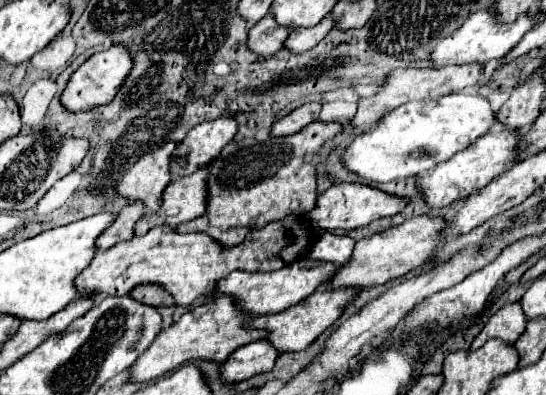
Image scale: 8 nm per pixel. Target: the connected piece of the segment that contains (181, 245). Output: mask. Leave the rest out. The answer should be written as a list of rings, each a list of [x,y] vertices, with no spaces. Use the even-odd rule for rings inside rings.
[[[298,218],[270,222],[262,230],[248,232],[246,240],[234,248],[218,246],[206,234],[178,234],[174,228],[154,226],[140,238],[118,242],[116,246],[98,252],[90,266],[76,276],[76,290],[80,296],[126,296],[140,284],[164,286],[180,306],[190,306],[196,298],[208,296],[216,280],[226,278],[234,270],[244,272],[270,272],[298,260],[312,244],[310,232]]]

